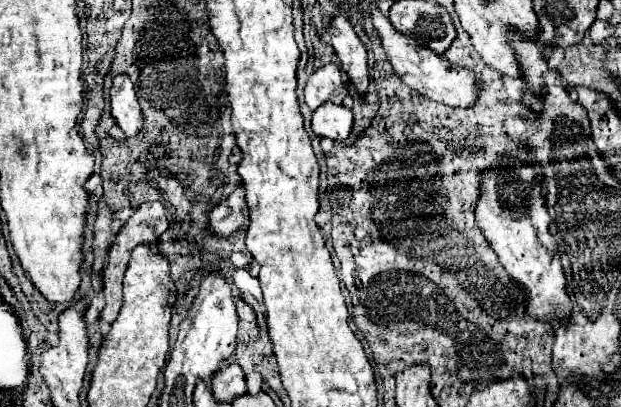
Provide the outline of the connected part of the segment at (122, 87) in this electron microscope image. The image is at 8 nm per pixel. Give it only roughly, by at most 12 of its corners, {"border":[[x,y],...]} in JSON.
{"border":[[128,75],[110,87],[110,113],[126,137],[142,129],[142,111]]}

